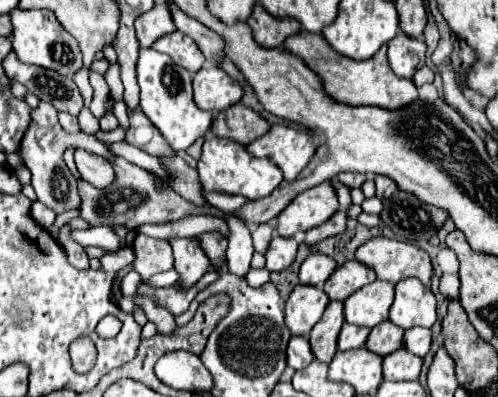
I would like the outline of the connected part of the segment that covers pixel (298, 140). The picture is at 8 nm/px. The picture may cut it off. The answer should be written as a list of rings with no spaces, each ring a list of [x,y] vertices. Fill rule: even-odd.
[[[273,124],[269,132],[253,140],[247,150],[257,158],[269,158],[275,162],[283,170],[285,180],[295,180],[299,172],[311,162],[317,144],[305,130]]]

